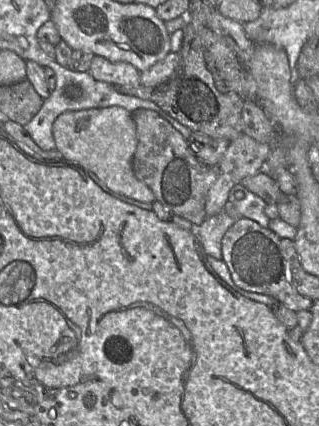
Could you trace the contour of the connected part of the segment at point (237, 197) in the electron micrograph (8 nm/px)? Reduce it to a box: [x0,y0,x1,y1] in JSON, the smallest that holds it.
[228,183,270,228]

